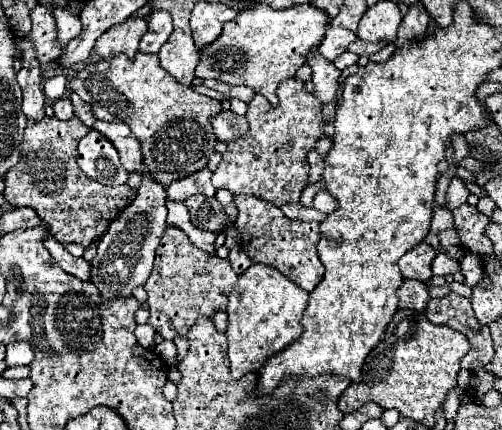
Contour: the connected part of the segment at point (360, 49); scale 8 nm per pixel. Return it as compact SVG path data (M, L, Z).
M356 40L348 46L348 52L354 52L358 56L370 56L376 54L378 50L382 50L386 44L384 42L366 42L366 40Z

